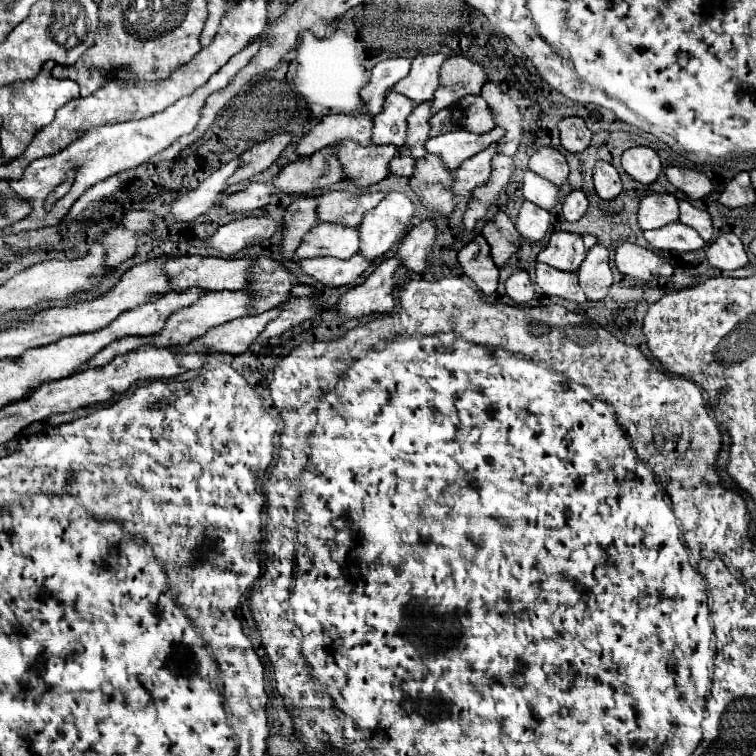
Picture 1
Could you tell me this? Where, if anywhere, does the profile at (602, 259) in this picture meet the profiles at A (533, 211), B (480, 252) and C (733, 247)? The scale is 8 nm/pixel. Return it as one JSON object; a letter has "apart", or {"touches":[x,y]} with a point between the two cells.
{"A":"apart","B":"apart","C":"apart"}

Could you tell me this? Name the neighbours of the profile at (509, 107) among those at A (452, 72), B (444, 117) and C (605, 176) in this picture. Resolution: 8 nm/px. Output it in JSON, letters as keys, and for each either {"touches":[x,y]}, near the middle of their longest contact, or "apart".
{"A":{"touches":[482,86]},"B":{"touches":[488,109]},"C":"apart"}

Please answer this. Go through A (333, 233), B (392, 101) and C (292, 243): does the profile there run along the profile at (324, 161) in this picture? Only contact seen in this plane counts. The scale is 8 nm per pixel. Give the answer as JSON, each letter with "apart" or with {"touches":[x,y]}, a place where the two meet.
{"A":"apart","B":"apart","C":{"touches":[304,195]}}

